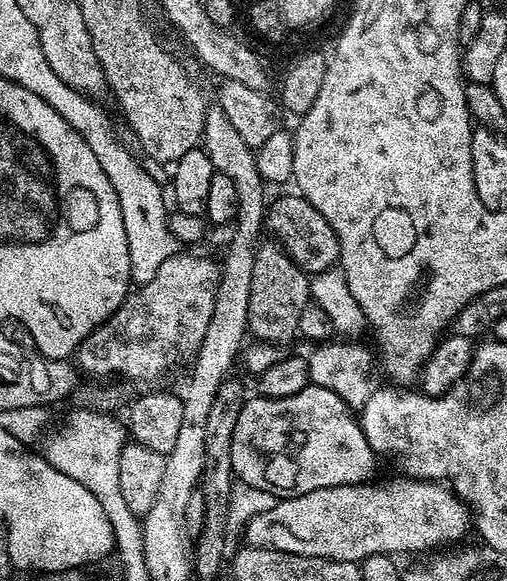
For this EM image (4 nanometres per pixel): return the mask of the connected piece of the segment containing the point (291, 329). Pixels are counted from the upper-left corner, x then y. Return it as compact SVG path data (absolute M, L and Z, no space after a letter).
M262 242L253 252L253 268L251 269L251 297L249 298L248 334L254 340L263 343L285 345L289 338L297 335L299 317L303 314L303 305L310 303L310 276L302 271L293 258L276 242Z

